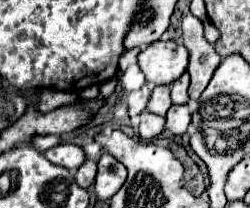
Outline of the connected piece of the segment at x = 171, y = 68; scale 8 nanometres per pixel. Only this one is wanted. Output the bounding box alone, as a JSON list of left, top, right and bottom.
[139,41,189,85]

